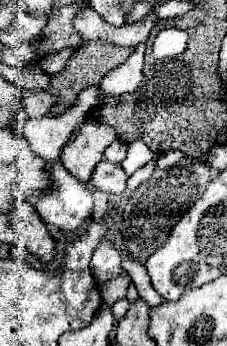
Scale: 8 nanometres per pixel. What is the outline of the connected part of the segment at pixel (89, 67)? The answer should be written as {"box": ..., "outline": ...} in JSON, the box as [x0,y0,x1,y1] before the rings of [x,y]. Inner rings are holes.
{"box":[50,44,134,116],"outline":[[[88,44],[82,52],[76,52],[76,58],[70,58],[66,68],[52,76],[50,92],[58,96],[58,104],[50,110],[50,114],[54,116],[56,108],[64,110],[72,106],[82,88],[100,84],[102,76],[122,64],[132,52],[134,48],[122,48],[116,44]]]}

